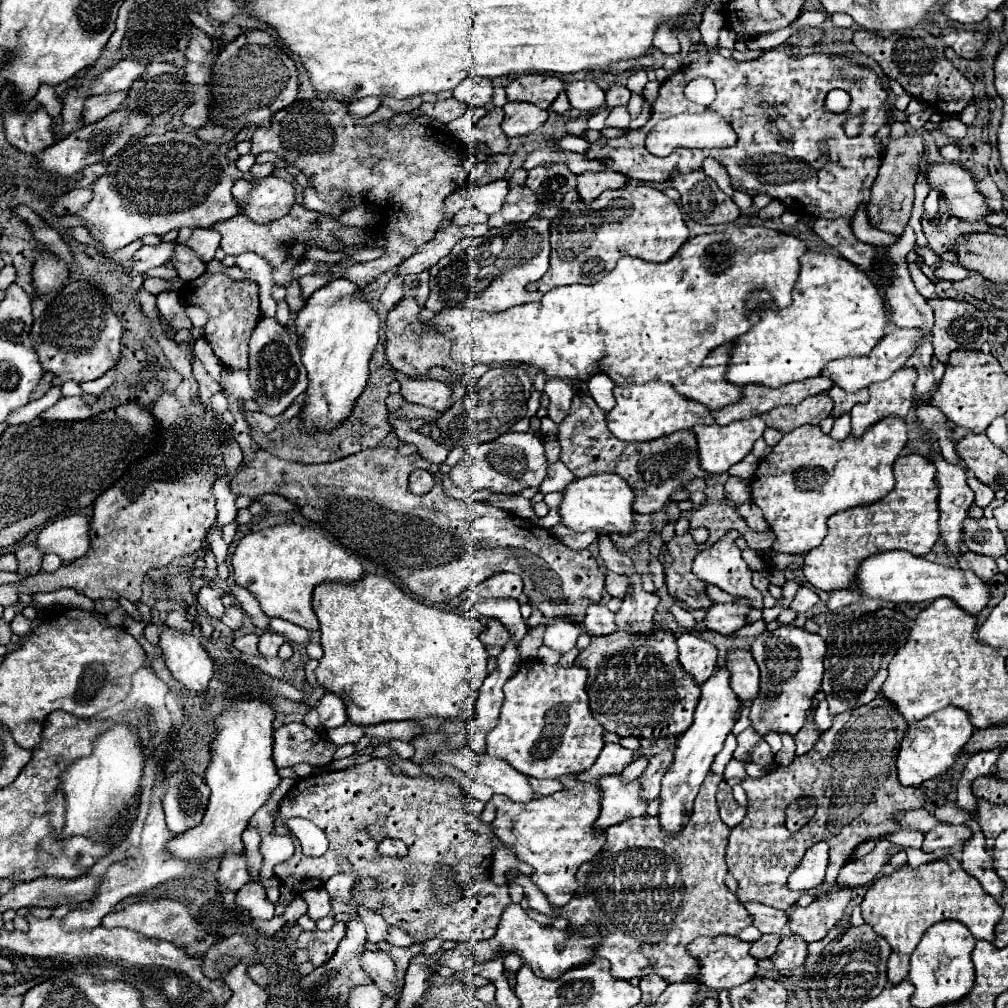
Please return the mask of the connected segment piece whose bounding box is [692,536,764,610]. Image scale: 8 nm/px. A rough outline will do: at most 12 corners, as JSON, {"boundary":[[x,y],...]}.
{"boundary":[[730,536],[700,552],[692,572],[764,608],[752,570]]}

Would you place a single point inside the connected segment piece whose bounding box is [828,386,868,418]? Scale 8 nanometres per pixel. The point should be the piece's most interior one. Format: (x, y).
(843, 402)

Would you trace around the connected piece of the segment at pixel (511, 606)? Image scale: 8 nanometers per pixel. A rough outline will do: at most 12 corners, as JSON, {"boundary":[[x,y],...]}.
{"boundary":[[470,598],[462,610],[500,620],[518,644],[528,632],[520,604],[508,600]]}

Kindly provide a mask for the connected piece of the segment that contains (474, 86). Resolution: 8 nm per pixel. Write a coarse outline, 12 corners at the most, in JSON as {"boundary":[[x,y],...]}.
{"boundary":[[470,76],[454,88],[454,96],[474,106],[492,98],[492,82]]}

